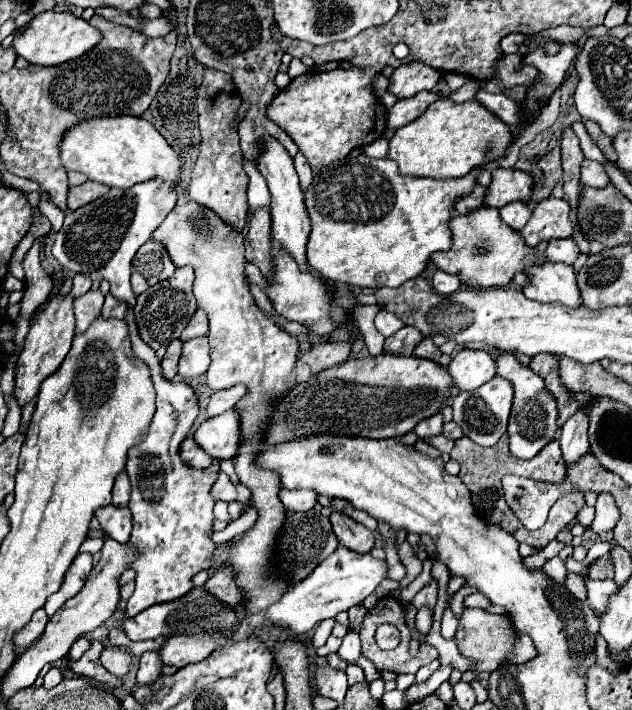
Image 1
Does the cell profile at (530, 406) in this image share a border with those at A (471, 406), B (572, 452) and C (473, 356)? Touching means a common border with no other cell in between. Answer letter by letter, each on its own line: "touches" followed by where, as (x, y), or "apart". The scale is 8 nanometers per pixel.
A: touches (511, 401)
B: touches (560, 432)
C: touches (495, 366)

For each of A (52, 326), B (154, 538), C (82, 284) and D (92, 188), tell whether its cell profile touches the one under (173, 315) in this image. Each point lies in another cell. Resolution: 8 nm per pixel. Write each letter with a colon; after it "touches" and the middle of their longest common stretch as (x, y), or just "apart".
A: apart
B: touches (137, 332)
C: apart
D: apart

